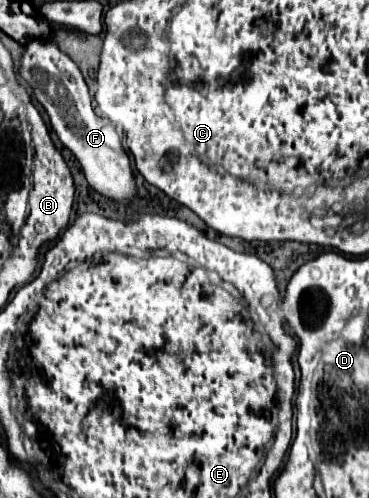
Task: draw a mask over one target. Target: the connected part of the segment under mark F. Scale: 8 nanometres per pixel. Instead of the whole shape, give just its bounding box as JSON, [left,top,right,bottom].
[18,40,136,202]

